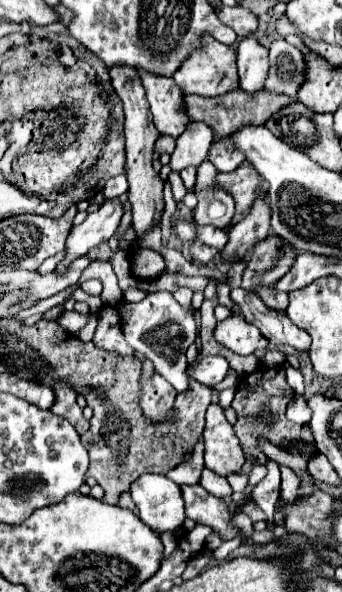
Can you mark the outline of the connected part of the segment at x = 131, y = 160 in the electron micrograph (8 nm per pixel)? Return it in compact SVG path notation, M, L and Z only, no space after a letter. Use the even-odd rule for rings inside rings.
M112 68L110 72L112 86L118 94L118 98L124 104L124 136L126 136L126 178L128 178L128 200L132 204L132 224L138 232L138 238L144 238L146 230L156 224L162 218L162 188L164 182L160 180L158 172L152 168L152 156L154 156L154 144L158 140L158 132L152 124L152 114L148 112L148 102L144 96L144 86L138 76L138 72L132 72L132 68Z

